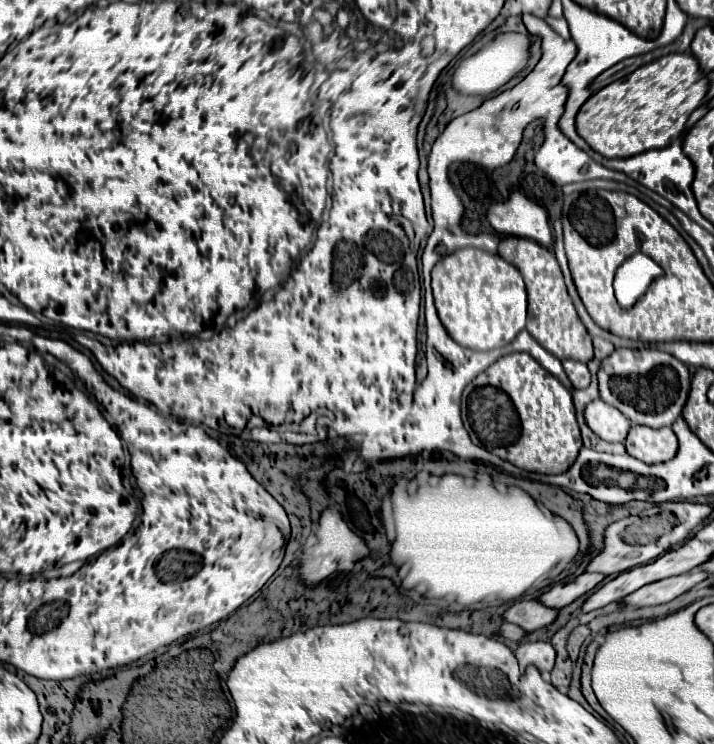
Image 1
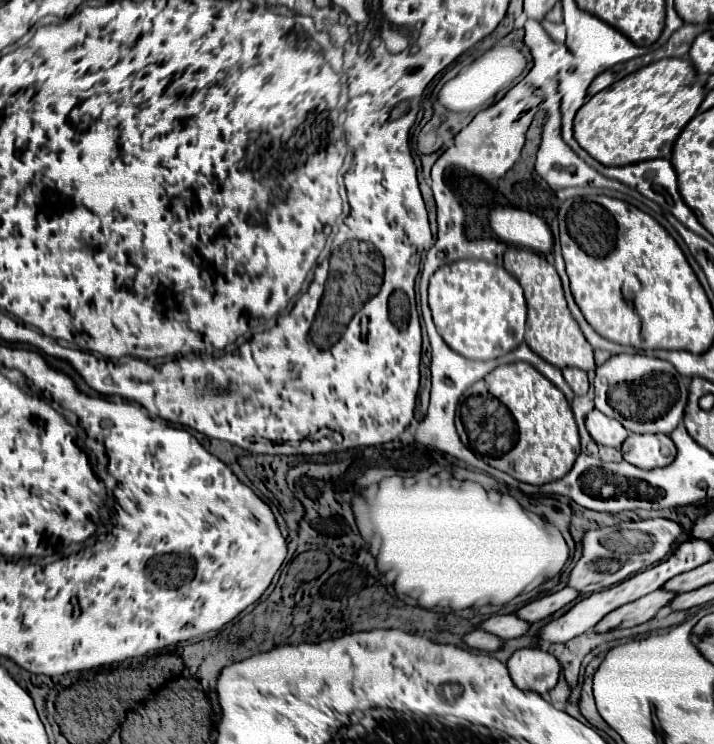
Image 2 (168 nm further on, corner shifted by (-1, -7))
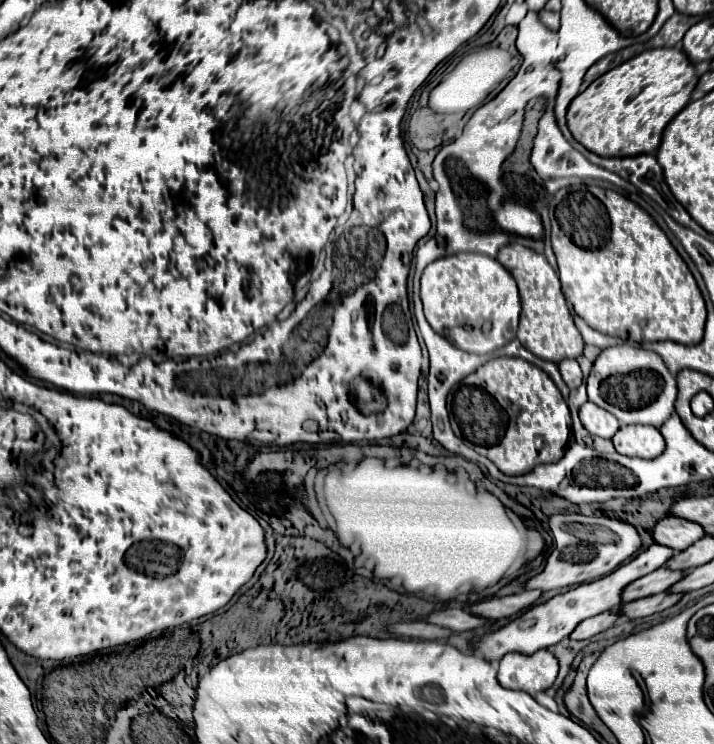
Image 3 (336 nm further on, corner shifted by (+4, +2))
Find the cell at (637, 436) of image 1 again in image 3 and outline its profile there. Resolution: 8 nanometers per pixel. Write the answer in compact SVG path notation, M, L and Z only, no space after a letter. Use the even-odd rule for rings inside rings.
M622 425L612 439L618 453L654 459L664 451L664 437L652 425Z

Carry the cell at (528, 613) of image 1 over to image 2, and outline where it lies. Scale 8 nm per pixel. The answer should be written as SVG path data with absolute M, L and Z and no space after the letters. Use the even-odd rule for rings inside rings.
M493 614L487 620L483 620L479 624L479 628L489 632L489 634L495 634L501 640L511 640L511 638L519 638L519 636L527 634L529 624L525 624L523 620L515 618L513 614L505 614L505 616Z

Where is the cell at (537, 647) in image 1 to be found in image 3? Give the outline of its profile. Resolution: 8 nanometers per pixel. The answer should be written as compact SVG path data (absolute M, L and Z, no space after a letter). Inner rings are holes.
M540 649L532 655L506 653L500 659L498 669L498 681L502 687L526 691L530 695L552 687L556 675L558 659L548 649Z

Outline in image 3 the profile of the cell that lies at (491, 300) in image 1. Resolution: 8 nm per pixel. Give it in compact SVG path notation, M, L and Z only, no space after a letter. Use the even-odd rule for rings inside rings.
M458 253L432 261L422 273L424 315L434 331L454 347L470 353L492 353L516 337L520 320L520 295L514 277L492 257Z

